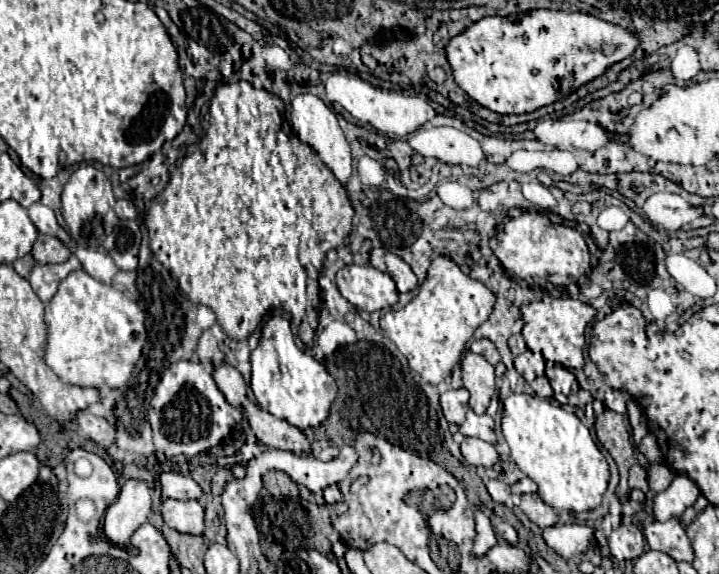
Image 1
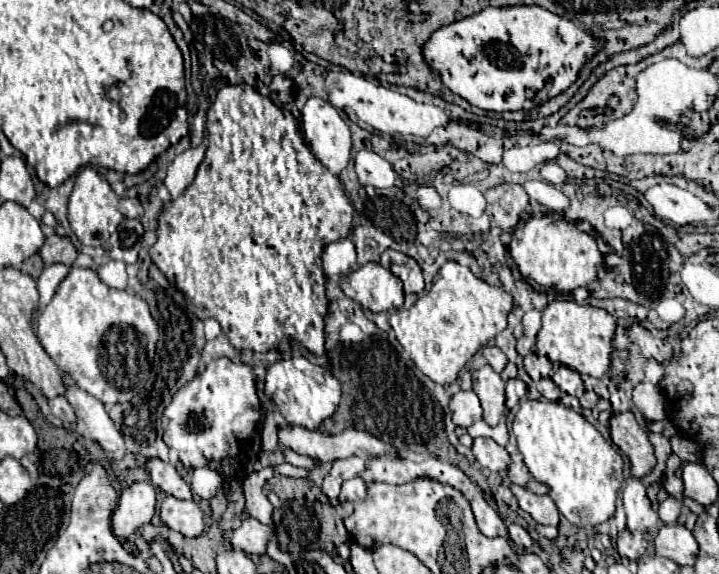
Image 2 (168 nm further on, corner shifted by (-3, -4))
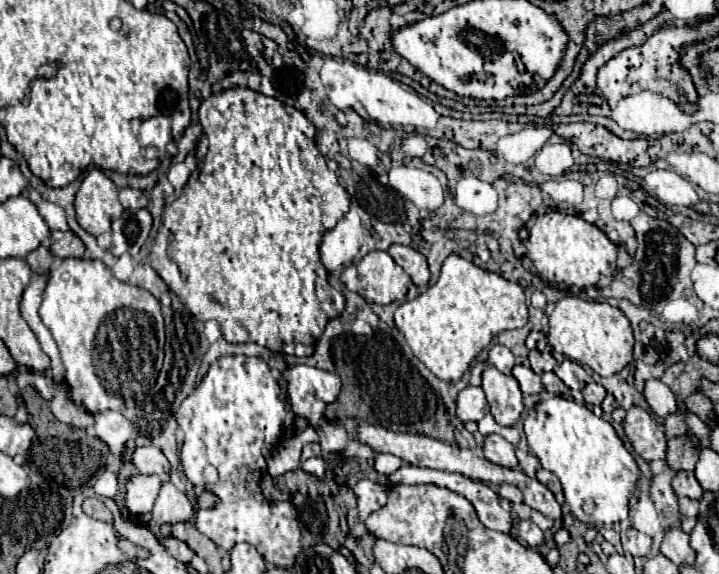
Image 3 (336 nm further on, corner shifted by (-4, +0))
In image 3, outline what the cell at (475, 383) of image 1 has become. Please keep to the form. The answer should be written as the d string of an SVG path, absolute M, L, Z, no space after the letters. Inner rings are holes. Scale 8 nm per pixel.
M487 365L483 371L483 383L481 383L487 403L491 407L491 415L499 425L515 425L519 419L519 413L523 409L519 383L515 377L503 375L493 365Z

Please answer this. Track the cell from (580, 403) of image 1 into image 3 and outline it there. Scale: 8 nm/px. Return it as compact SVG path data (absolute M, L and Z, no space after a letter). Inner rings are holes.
M591 382L582 390L582 394L586 404L600 405L607 392L602 385Z

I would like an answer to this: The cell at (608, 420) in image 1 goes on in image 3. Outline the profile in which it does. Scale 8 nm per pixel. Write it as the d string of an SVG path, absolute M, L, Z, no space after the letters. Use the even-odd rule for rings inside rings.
M631 407L625 415L623 429L635 453L641 455L647 463L665 459L667 441L663 435L663 427L659 427L645 409Z

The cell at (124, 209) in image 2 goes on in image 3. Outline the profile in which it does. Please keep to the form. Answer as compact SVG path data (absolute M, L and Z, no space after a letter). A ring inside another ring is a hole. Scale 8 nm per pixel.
M121 189L119 191L119 201L125 209L131 209L131 211L137 211L137 209L143 209L147 207L147 197L143 195L141 189Z

